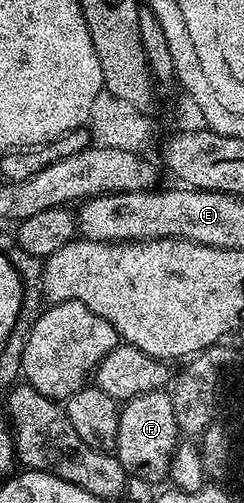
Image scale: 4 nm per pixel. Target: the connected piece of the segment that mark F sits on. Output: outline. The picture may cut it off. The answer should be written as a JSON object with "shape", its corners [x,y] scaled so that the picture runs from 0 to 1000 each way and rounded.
{"shape":[[[672,773],[582,781],[520,795],[492,811],[484,877],[467,903],[529,946],[574,948],[586,956],[656,964],[656,958],[689,952],[705,905],[738,871],[738,855],[713,837],[701,783]]]}

